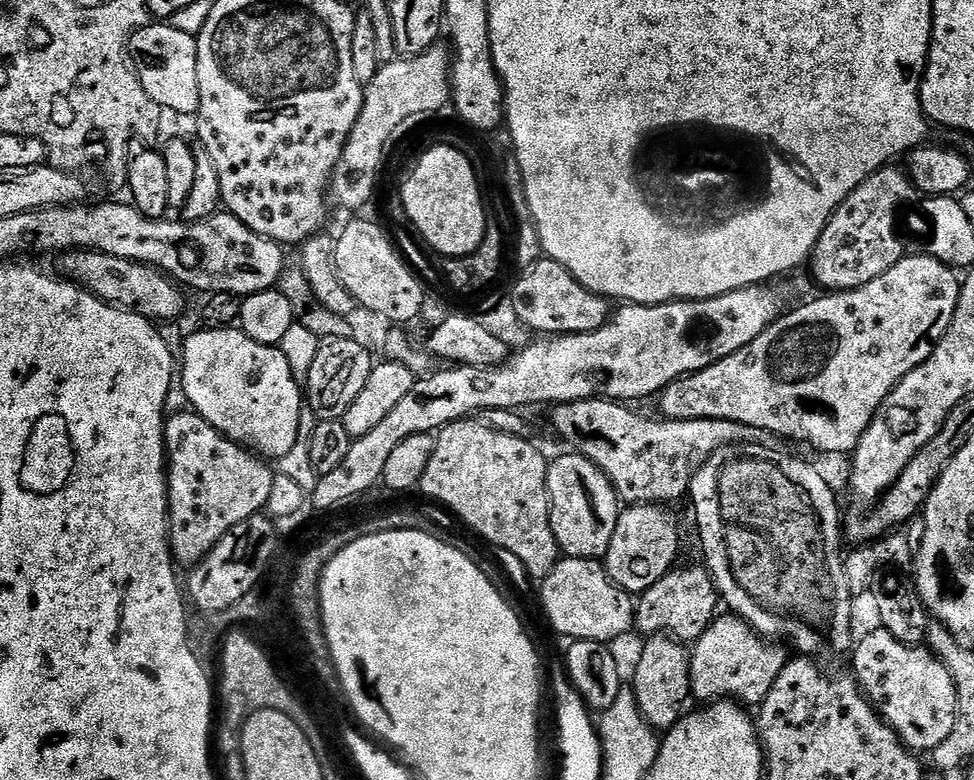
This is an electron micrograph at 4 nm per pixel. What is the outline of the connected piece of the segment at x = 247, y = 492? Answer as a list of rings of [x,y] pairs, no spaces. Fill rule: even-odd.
[[[191,410],[176,412],[173,416],[171,413],[171,415],[165,419],[164,450],[166,453],[166,471],[168,473],[168,542],[172,545],[172,555],[177,565],[188,564],[187,566],[195,566],[207,557],[214,545],[216,545],[231,528],[238,526],[238,522],[263,513],[265,509],[267,509],[274,472],[268,469],[271,467],[269,467],[261,457],[249,452],[248,449],[243,448],[240,444],[235,444],[229,436],[223,436],[214,426],[210,426],[210,422],[206,422],[197,412]]]

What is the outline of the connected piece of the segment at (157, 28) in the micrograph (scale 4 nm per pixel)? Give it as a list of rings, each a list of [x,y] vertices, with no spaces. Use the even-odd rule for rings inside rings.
[[[150,22],[145,28],[139,28],[128,41],[130,59],[134,65],[136,77],[142,82],[142,90],[154,98],[161,110],[168,108],[172,112],[181,112],[188,118],[195,117],[200,99],[198,98],[198,46],[196,37],[178,30],[171,22]]]

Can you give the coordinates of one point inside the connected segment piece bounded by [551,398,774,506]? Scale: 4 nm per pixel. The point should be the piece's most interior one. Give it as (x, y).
(649, 461)

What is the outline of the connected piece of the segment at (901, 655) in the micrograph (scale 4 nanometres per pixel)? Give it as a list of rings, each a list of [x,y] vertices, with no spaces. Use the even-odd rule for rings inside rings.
[[[868,630],[859,638],[860,645],[852,656],[851,671],[861,692],[868,697],[873,708],[880,717],[898,734],[898,738],[913,753],[931,754],[936,747],[946,742],[954,730],[954,720],[958,698],[956,697],[956,683],[943,660],[935,655],[927,646],[903,644],[894,638],[894,634],[883,630]]]

